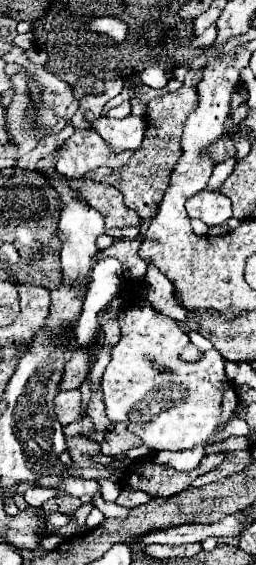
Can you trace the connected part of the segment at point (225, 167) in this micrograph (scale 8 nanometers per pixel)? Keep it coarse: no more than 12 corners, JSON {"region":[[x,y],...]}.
{"region":[[236,155],[226,157],[212,171],[206,189],[218,189],[218,185],[232,173]]}

